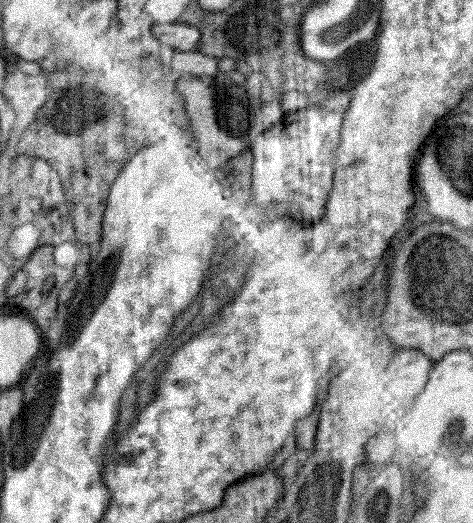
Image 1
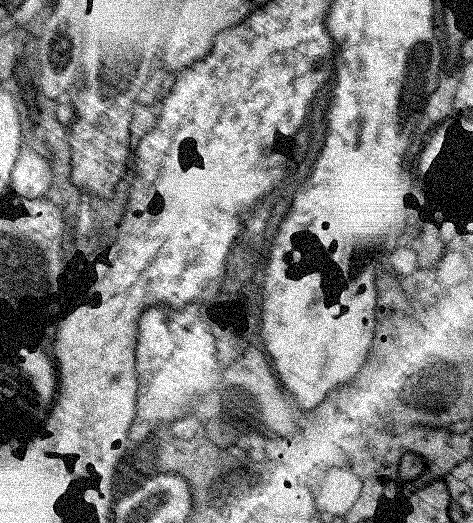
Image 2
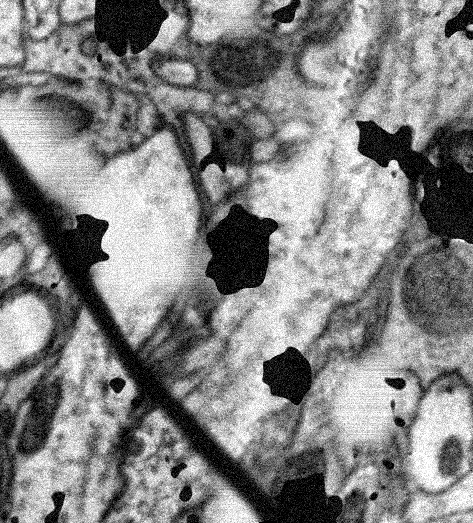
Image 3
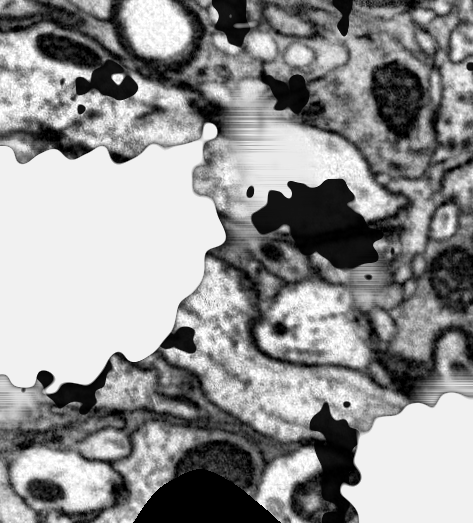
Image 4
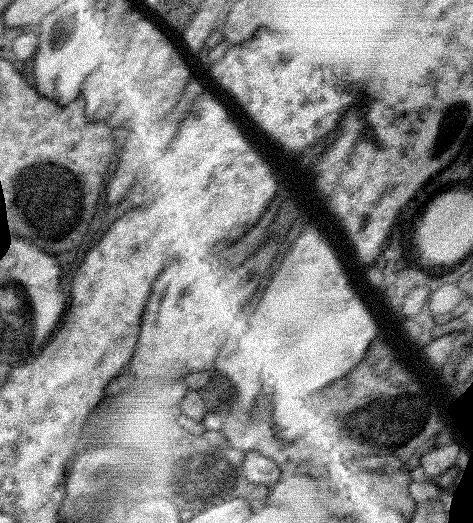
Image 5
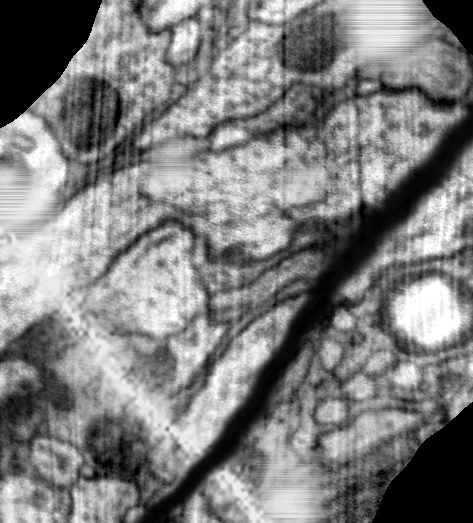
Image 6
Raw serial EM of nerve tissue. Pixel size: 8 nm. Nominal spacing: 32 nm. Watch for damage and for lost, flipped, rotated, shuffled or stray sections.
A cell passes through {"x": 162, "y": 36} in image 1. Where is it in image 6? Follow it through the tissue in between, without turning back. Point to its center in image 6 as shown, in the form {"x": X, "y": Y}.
{"x": 163, "y": 455}

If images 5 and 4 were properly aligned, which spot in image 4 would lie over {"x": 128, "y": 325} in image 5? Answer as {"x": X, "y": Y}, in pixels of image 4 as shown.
{"x": 319, "y": 377}

